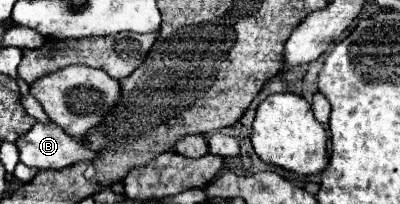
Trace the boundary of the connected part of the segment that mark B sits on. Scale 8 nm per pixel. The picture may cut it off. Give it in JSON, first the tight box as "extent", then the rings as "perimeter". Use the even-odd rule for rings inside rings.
{"extent":[16,124,98,170],"perimeter":[[[36,124],[16,142],[20,162],[36,170],[62,170],[80,160],[94,160],[98,154],[56,124]]]}

